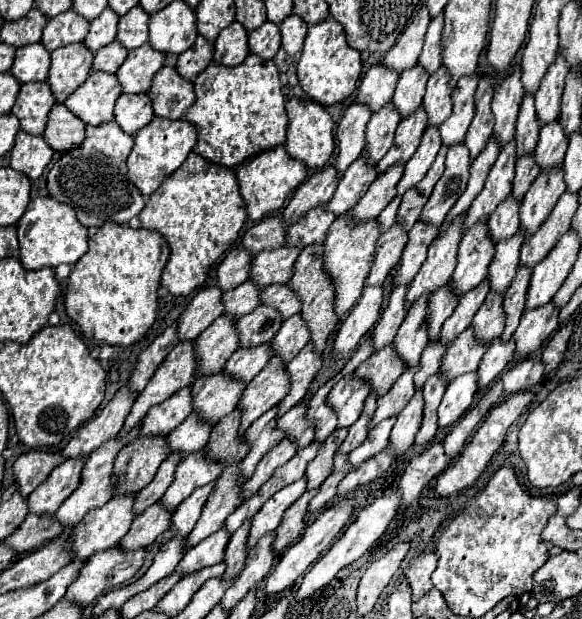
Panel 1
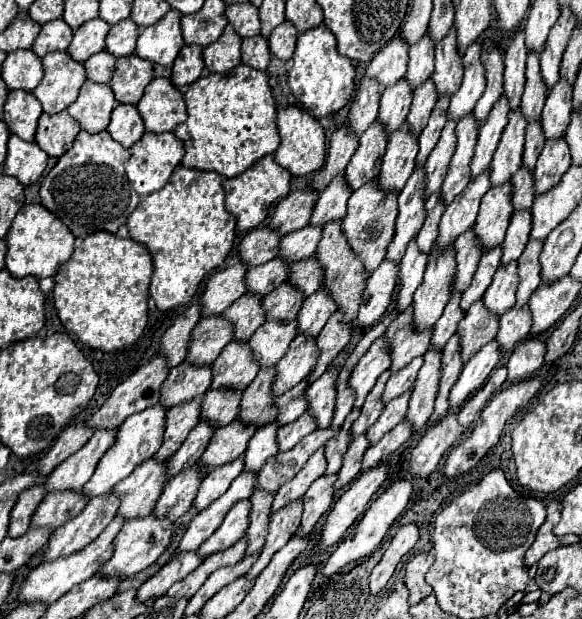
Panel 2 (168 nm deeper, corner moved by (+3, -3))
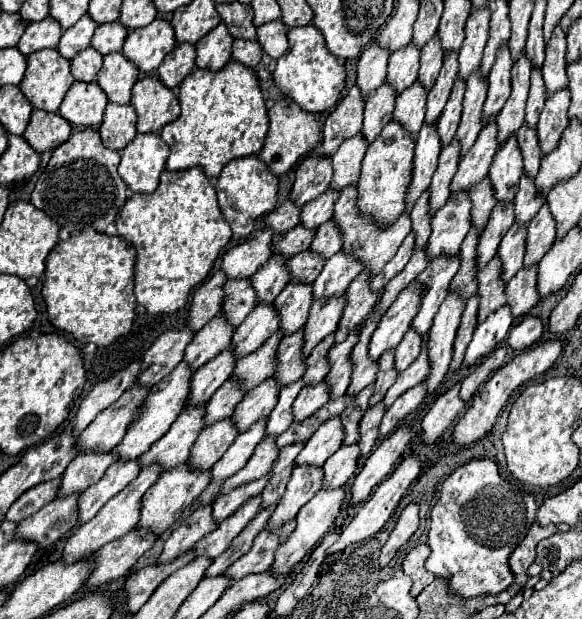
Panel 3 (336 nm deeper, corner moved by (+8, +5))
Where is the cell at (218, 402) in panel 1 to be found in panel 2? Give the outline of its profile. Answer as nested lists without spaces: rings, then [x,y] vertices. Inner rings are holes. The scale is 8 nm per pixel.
[[[229,342],[217,360],[211,364],[213,382],[211,390],[229,390],[229,392],[243,392],[247,384],[257,376],[259,364],[253,360],[247,344]]]

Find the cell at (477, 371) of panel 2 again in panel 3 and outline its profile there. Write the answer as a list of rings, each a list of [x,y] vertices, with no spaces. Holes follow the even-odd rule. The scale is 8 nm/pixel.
[[[504,304],[502,308],[492,312],[482,324],[478,324],[478,328],[468,344],[464,364],[472,366],[482,356],[490,354],[504,340],[504,336],[510,332],[512,320],[514,320],[514,316],[510,316],[510,308],[506,308],[506,304]]]

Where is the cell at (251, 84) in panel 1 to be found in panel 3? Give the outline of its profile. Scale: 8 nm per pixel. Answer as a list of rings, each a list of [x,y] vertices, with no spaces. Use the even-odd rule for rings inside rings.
[[[232,60],[218,72],[194,70],[182,80],[178,100],[182,108],[180,118],[160,130],[160,138],[170,146],[168,172],[198,166],[208,178],[216,178],[230,160],[258,154],[262,148],[268,132],[268,112],[252,68]]]

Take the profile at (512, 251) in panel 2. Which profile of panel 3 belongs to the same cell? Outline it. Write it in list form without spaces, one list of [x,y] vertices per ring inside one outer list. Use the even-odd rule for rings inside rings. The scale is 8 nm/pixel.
[[[526,172],[522,174],[520,180],[520,190],[514,198],[514,206],[516,206],[516,222],[530,222],[536,212],[542,208],[542,204],[546,202],[544,196],[538,196],[538,188],[534,188],[534,180],[530,180],[530,176],[526,176]]]

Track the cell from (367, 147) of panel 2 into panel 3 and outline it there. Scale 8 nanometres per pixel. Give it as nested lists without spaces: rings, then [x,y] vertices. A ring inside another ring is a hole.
[[[386,82],[368,96],[364,110],[364,126],[362,126],[362,134],[366,136],[368,142],[372,142],[382,132],[382,128],[392,120],[396,96],[398,92],[394,92],[394,88],[390,88],[390,84]]]

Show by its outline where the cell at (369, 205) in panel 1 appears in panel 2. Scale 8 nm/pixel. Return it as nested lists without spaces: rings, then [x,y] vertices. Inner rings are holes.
[[[403,124],[387,142],[387,152],[377,176],[377,182],[385,192],[399,192],[415,170],[415,156],[419,146],[417,138],[411,136],[407,130],[407,124]]]

